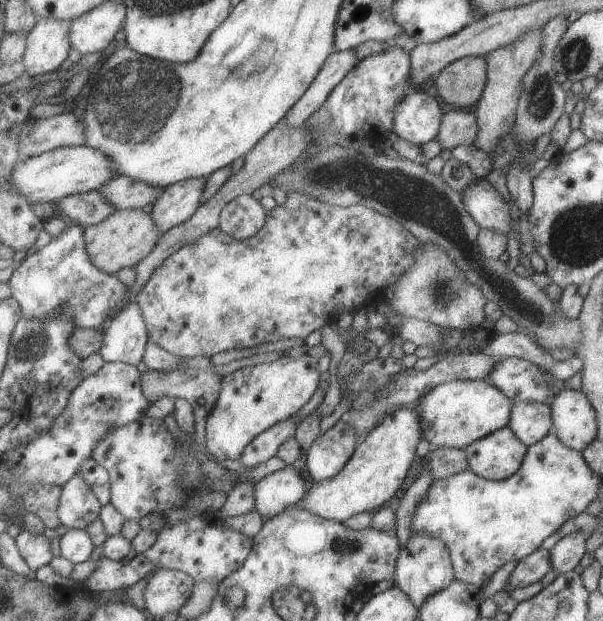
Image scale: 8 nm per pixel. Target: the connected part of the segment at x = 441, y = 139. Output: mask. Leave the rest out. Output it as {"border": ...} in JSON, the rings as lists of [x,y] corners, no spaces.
{"border":[[[445,108],[440,116],[435,140],[440,149],[451,151],[457,145],[470,145],[476,134],[476,123],[473,113],[459,111],[458,108]]]}

